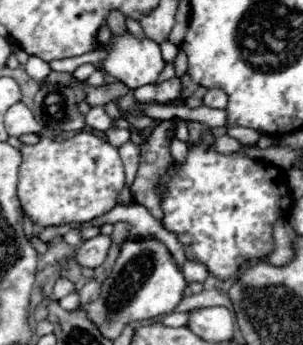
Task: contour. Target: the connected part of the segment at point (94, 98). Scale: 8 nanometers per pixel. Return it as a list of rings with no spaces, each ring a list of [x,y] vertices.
[[[114,81],[110,85],[102,85],[102,87],[88,87],[82,83],[82,87],[88,93],[88,105],[96,107],[96,105],[106,105],[110,101],[116,101],[118,97],[126,95],[130,89],[122,83],[122,81]]]

